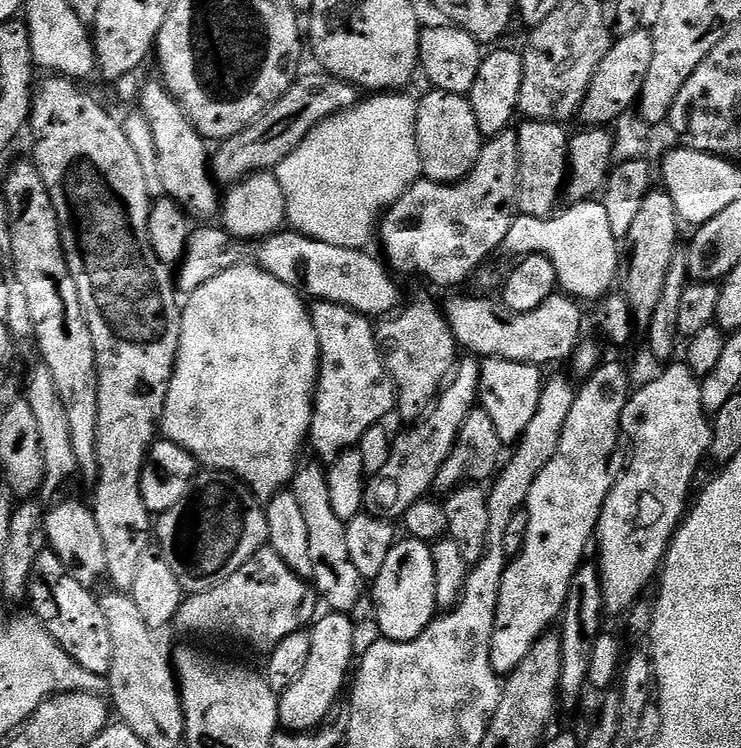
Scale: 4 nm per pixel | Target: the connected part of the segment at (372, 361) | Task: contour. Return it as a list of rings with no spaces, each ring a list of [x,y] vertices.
[[[323,302],[313,303],[310,313],[320,343],[320,376],[316,380],[316,399],[312,402],[310,448],[316,451],[315,459],[327,466],[335,464],[345,452],[355,449],[366,434],[366,430],[387,421],[388,415],[393,415],[396,407],[396,389],[392,386],[388,369],[380,359],[376,330],[369,317],[358,314],[346,306]]]

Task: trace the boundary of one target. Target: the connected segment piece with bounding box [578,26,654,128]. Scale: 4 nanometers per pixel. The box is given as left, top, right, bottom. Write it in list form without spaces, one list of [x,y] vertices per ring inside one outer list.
[[[641,26],[634,29],[630,34],[616,36],[612,42],[612,49],[606,54],[606,58],[602,58],[602,62],[592,79],[592,84],[588,87],[588,93],[578,113],[579,119],[584,119],[585,121],[583,123],[585,125],[594,128],[615,125],[616,119],[623,112],[629,111],[639,101],[640,95],[642,94],[642,86],[646,82],[646,74],[650,74],[650,62],[653,58],[654,38],[647,27]]]

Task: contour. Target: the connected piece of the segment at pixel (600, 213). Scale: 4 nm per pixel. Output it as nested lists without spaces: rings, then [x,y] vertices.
[[[593,198],[568,204],[565,209],[565,212],[557,211],[548,219],[517,215],[510,226],[510,234],[506,234],[504,239],[504,248],[515,258],[550,258],[550,262],[554,262],[557,285],[567,295],[580,302],[603,301],[613,291],[616,267],[620,264],[620,256],[616,253],[618,242],[610,231],[606,206],[599,199]]]

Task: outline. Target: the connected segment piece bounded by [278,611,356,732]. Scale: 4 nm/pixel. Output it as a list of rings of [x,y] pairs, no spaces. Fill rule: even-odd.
[[[329,611],[327,615],[321,615],[311,625],[310,658],[306,662],[306,670],[302,670],[302,678],[298,678],[294,686],[279,693],[280,728],[283,731],[315,732],[333,715],[332,707],[335,706],[340,691],[343,688],[345,691],[349,683],[350,669],[354,664],[352,647],[356,644],[356,632],[352,629],[353,617],[334,611]],[[348,667],[350,667],[349,672]]]

